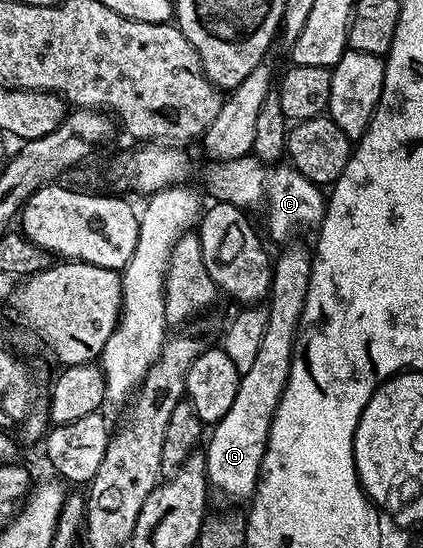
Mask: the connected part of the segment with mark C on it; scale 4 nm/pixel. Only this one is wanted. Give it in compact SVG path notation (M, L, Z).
M251 154L240 157L238 160L216 161L206 173L206 187L213 196L212 199L216 201L230 203L243 209L251 209L250 207L260 209L264 205L264 221L268 224L268 233L274 240L280 241L279 243L291 242L299 238L296 236L306 232L307 229L315 230L324 220L325 190L310 179L306 179L306 176L300 174L288 163L269 163Z

